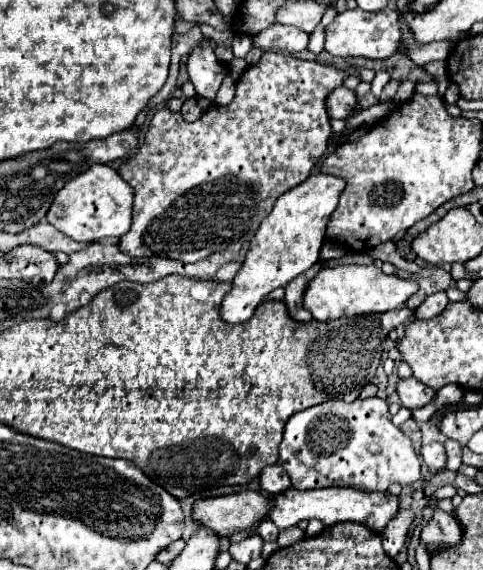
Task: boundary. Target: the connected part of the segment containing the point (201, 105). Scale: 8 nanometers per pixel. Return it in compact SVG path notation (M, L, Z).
M192 97L192 99L186 99L182 109L180 109L180 115L184 121L196 121L200 119L200 115L210 107L212 103L210 101L204 101L202 97Z

